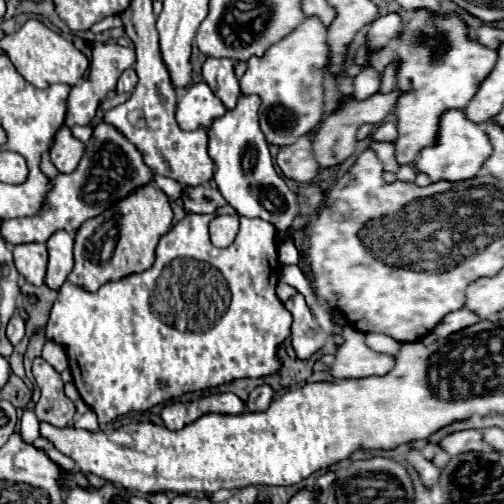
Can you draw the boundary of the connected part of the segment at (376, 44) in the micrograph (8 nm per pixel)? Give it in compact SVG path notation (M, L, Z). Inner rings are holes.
M388 13L372 23L372 27L366 33L366 47L368 51L380 51L386 43L396 39L400 33L402 19L396 13Z

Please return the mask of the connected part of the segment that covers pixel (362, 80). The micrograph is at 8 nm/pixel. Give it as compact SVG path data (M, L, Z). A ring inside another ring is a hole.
M364 65L362 71L354 77L354 95L356 99L366 99L380 89L380 73L370 65Z

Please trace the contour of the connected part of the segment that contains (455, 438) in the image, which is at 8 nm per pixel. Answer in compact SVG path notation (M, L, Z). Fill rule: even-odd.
M466 429L466 431L456 431L456 433L446 435L440 441L440 447L446 449L454 457L464 451L484 451L486 443L480 429Z

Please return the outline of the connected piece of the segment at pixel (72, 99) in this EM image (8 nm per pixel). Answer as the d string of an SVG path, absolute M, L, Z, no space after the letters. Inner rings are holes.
M96 43L92 49L92 63L90 63L90 77L78 85L70 89L68 95L68 111L66 111L66 125L74 127L74 125L88 125L90 119L96 115L96 109L100 105L100 101L104 101L104 97L108 95L108 91L112 91L116 87L118 77L134 67L136 63L136 53L132 47L122 47L122 45L110 45L110 43Z

